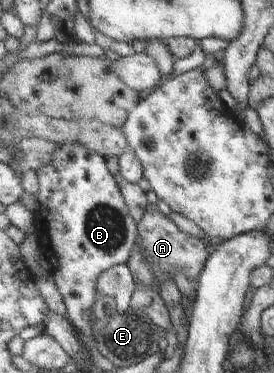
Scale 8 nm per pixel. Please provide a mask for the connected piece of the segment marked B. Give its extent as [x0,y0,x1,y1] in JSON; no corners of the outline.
[35,143,138,351]

